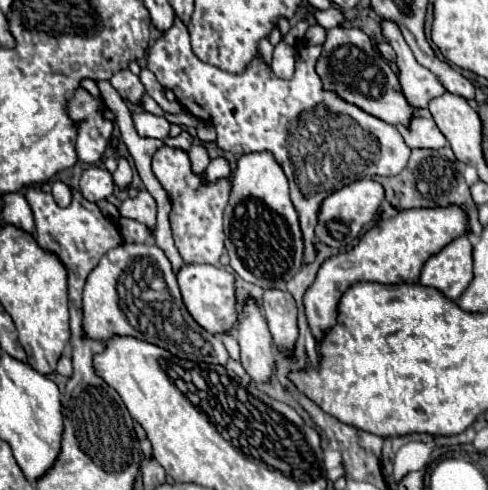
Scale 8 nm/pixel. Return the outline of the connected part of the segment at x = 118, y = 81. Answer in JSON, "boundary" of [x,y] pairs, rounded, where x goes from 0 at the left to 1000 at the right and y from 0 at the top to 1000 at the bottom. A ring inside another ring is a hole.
{"boundary":[[[268,143],[236,147],[223,167],[227,167],[227,176],[252,196],[252,204],[264,204],[264,208],[273,208],[273,212],[285,212],[289,196],[297,192],[297,180],[293,180],[285,155],[277,155]]]}

